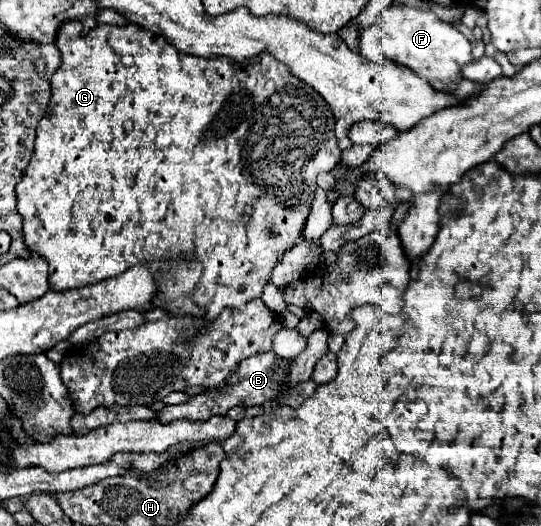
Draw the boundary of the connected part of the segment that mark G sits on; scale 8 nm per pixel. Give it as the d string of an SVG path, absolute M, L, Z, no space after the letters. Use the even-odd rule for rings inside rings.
M64 22L56 32L56 46L62 54L62 64L50 80L52 98L44 118L38 122L36 146L30 164L16 184L18 212L24 218L24 240L32 252L46 258L50 266L50 288L82 288L86 284L118 276L138 262L150 262L160 282L160 292L154 302L176 316L190 314L214 320L222 308L240 308L248 300L258 298L262 288L268 284L270 270L276 266L278 258L300 238L304 220L310 212L318 172L332 170L342 154L334 134L334 116L322 96L312 86L290 74L282 62L270 58L272 54L268 52L234 66L234 60L226 56L198 58L184 54L162 36L132 23L126 26L98 24L84 34L84 26L80 22ZM270 228L276 232L272 238L268 236Z

